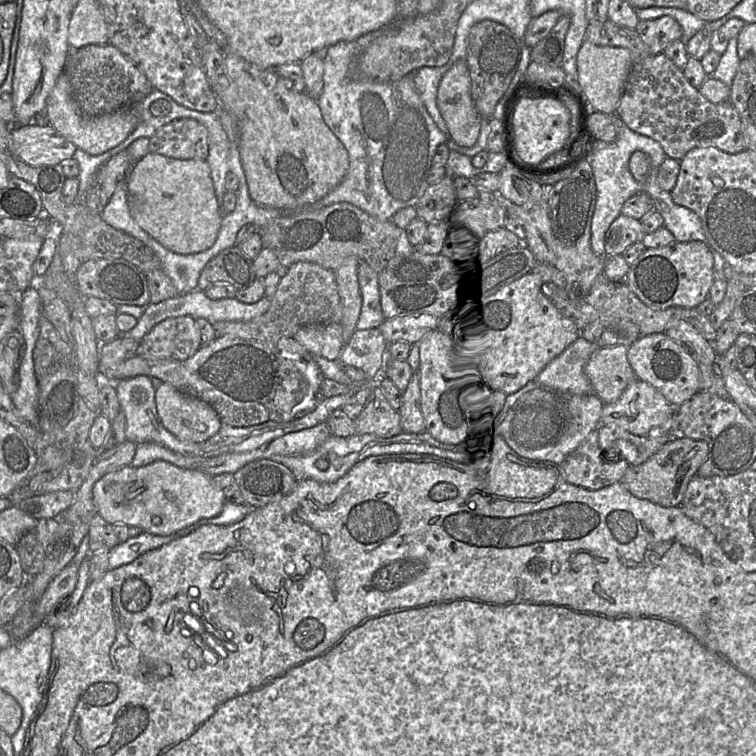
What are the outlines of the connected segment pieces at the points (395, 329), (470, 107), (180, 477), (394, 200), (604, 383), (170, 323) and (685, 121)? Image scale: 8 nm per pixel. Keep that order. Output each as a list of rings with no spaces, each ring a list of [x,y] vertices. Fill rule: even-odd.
[[[423,313],[385,319],[378,327],[387,343],[406,341],[417,344],[431,330],[438,330],[439,318]]]
[[[457,61],[443,74],[438,86],[437,106],[451,140],[462,147],[473,147],[479,138],[483,118],[472,99],[466,61]]]
[[[161,460],[143,467],[129,465],[105,474],[93,486],[93,501],[98,514],[108,523],[138,526],[145,532],[160,536],[215,517],[226,503],[223,492],[216,487],[212,477]]]
[[[394,18],[356,40],[341,41],[328,47],[323,59],[323,90],[316,101],[325,123],[348,152],[349,170],[334,189],[311,207],[349,202],[379,220],[389,221],[398,210],[415,207],[429,187],[427,177],[436,149],[448,139],[425,108],[413,75],[382,83],[366,78],[359,66],[361,55],[372,42],[407,21],[410,20]]]
[[[616,345],[598,348],[585,365],[592,392],[604,404],[615,402],[638,378],[629,364],[627,347]]]
[[[191,316],[167,318],[139,342],[136,355],[148,359],[187,360],[202,347],[200,331]]]
[[[651,55],[635,62],[629,73],[625,88],[615,114],[634,132],[656,140],[668,158],[680,161],[694,148],[713,146],[724,152],[735,154],[745,150],[741,119],[729,100],[712,103],[693,87],[666,55]]]

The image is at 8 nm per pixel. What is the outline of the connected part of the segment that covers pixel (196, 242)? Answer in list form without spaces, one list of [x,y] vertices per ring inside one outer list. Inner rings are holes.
[[[148,152],[131,166],[126,188],[132,218],[165,248],[186,255],[205,251],[215,243],[223,213],[205,160],[182,160]]]

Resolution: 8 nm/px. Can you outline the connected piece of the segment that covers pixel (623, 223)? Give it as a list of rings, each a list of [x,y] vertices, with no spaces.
[[[620,215],[608,228],[604,248],[607,257],[622,255],[632,244],[642,242],[645,231],[640,220]]]

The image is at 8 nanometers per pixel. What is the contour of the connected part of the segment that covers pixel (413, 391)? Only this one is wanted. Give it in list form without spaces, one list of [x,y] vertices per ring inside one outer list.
[[[418,370],[413,372],[409,384],[403,392],[398,412],[400,414],[402,432],[418,434],[426,431],[421,411],[421,390]]]

